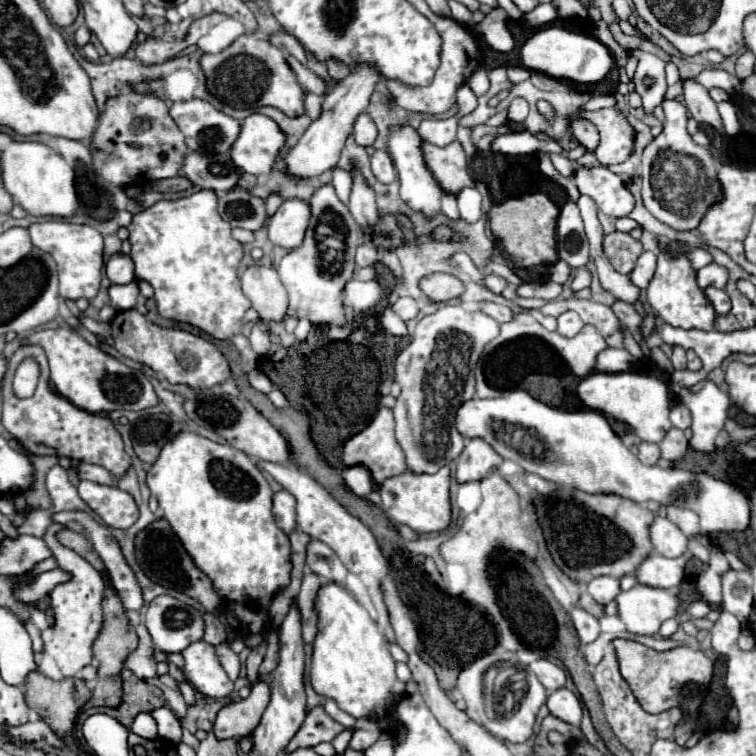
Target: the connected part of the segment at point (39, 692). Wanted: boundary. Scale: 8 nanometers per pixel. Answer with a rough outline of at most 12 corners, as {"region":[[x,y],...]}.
{"region":[[26,679],[26,703],[62,739],[90,693],[82,679]]}

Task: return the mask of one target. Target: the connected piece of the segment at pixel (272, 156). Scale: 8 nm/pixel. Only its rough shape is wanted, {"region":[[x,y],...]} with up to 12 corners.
{"region":[[266,115],[244,119],[234,163],[268,175],[286,133]]}

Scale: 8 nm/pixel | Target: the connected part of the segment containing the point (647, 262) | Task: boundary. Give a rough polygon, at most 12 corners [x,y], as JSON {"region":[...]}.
{"region":[[644,251],[630,281],[646,289],[656,271],[656,255]]}

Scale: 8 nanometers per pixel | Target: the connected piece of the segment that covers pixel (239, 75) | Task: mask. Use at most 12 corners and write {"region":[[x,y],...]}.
{"region":[[252,33],[204,53],[206,89],[234,109],[304,113],[284,51]]}

